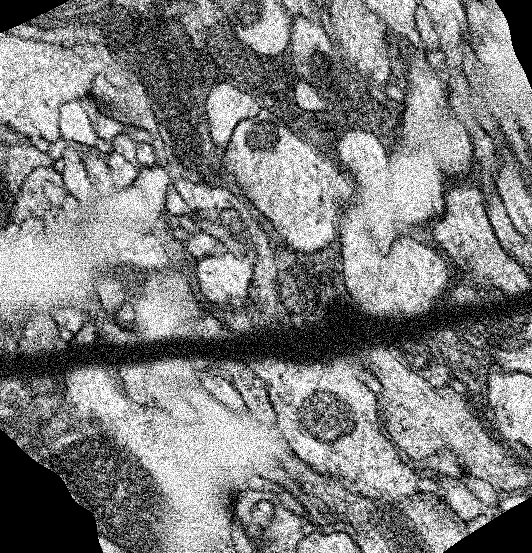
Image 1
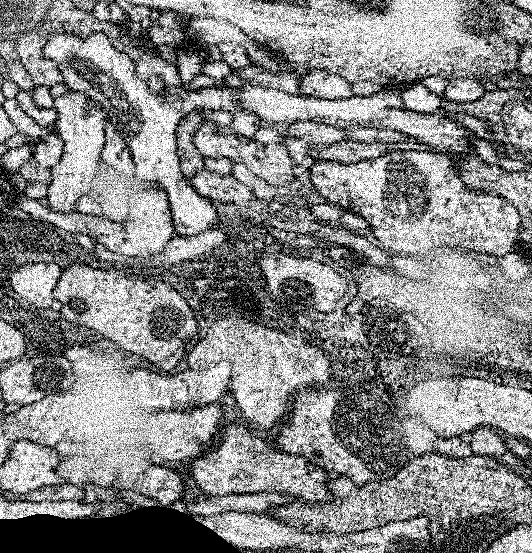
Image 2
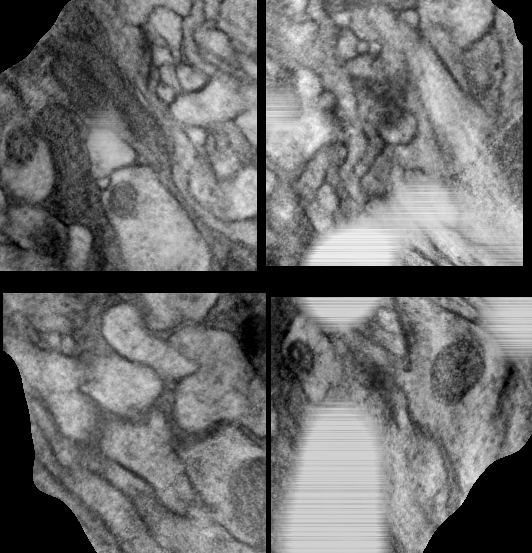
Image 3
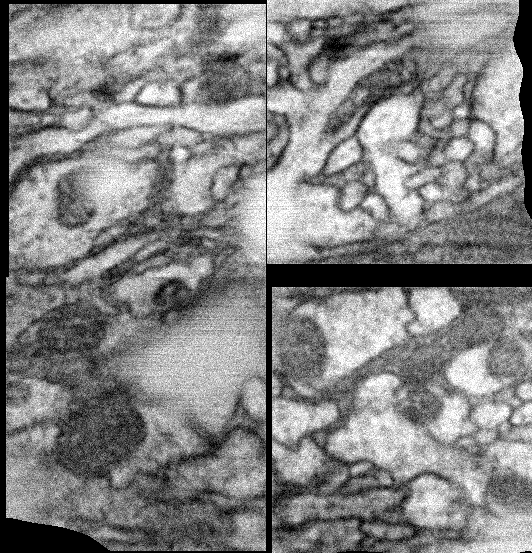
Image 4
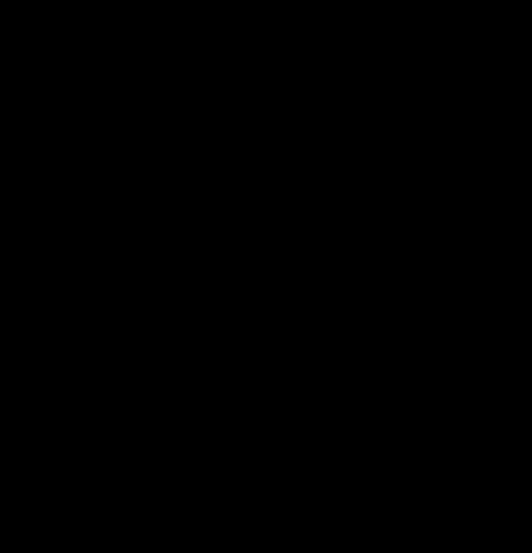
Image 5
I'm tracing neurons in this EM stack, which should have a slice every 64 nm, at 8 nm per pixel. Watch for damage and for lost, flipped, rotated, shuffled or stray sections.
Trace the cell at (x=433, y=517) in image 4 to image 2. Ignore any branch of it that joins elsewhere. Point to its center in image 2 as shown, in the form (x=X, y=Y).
(x=28, y=467)

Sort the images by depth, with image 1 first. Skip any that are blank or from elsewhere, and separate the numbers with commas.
1, 3, 2, 4

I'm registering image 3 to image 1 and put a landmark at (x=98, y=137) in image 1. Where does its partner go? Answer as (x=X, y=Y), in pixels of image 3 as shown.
(x=171, y=49)

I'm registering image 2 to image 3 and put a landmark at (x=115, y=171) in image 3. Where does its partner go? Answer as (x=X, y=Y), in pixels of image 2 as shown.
(x=56, y=289)

